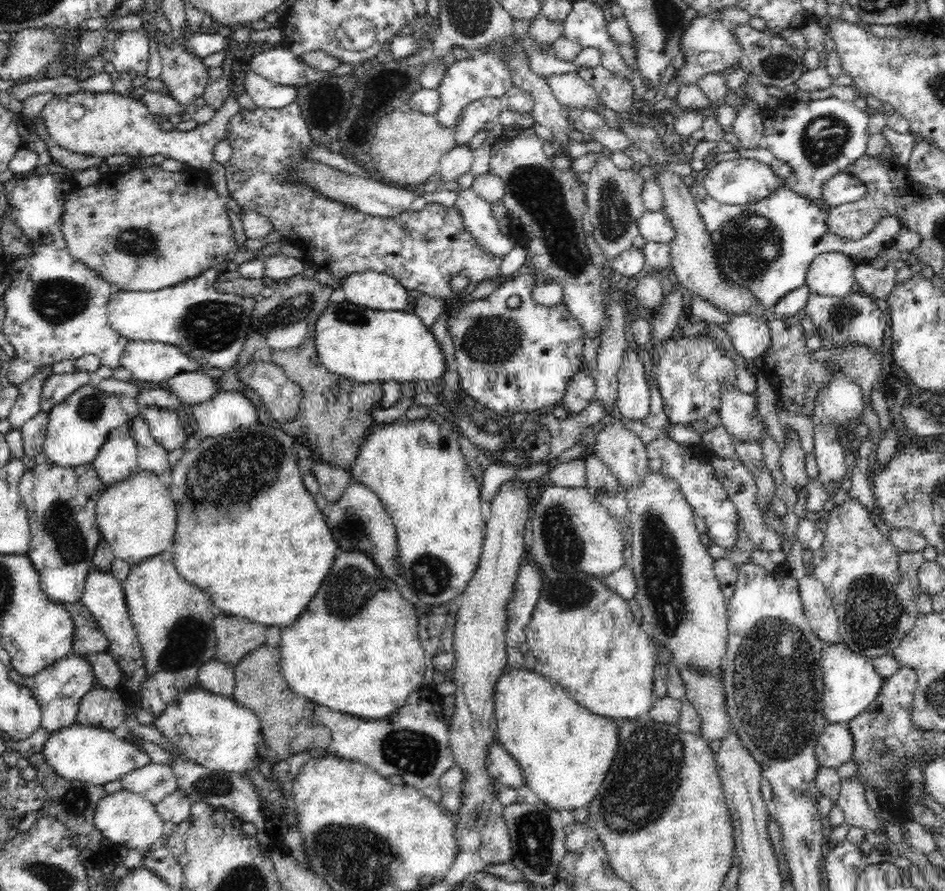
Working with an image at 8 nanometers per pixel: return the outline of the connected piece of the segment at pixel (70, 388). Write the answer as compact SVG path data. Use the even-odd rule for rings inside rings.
M77 371L71 374L52 374L46 378L44 388L41 392L42 411L48 412L57 404L62 402L67 396L70 396L80 386L86 386L90 383L90 373L86 371Z

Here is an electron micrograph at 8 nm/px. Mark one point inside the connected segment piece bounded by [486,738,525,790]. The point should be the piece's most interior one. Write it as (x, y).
(502, 767)

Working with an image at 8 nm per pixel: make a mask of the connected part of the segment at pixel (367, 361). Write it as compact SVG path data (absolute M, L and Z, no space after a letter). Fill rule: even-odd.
M344 299L342 302L328 302L326 310L320 314L318 322L316 322L316 351L318 353L321 364L329 371L355 382L360 382L361 384L370 384L370 382L380 382L382 384L394 380L400 384L404 382L412 382L416 385L429 385L433 384L437 380L443 380L444 372L447 370L446 362L444 362L444 355L438 342L436 341L432 330L428 329L428 326L424 326L422 320L414 313L411 309L407 311L384 311L384 310L372 310L371 308L366 308L364 306L358 306L356 304L351 304L348 300Z

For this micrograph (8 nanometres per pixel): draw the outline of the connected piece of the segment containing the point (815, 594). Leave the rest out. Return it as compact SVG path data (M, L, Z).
M805 574L799 580L799 592L806 620L814 634L826 645L841 642L840 621L823 582L813 574Z

